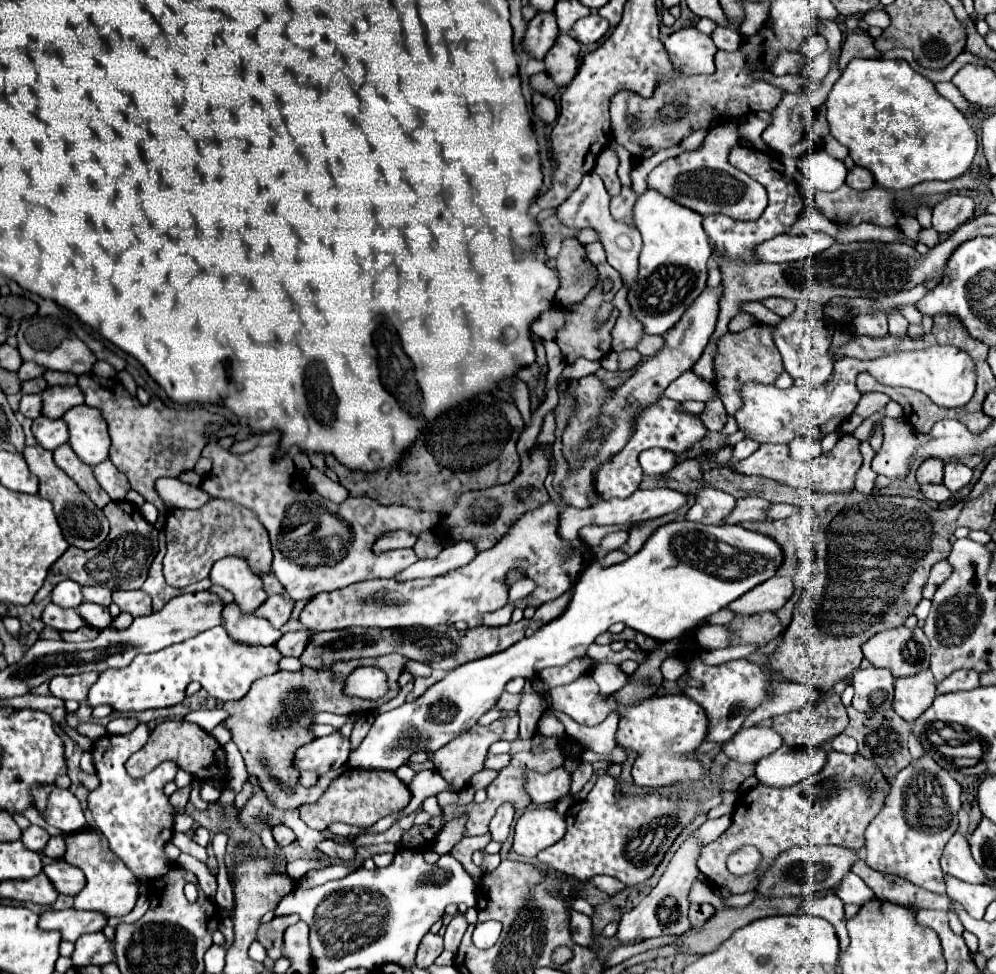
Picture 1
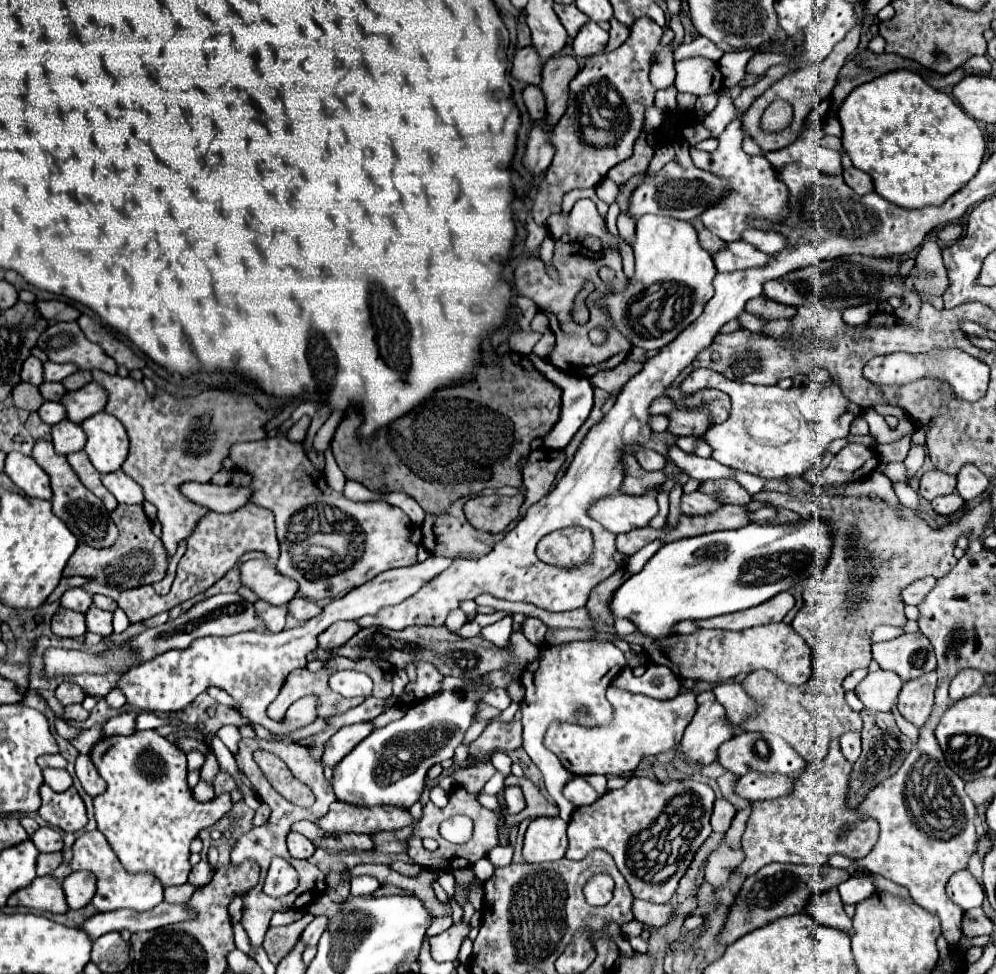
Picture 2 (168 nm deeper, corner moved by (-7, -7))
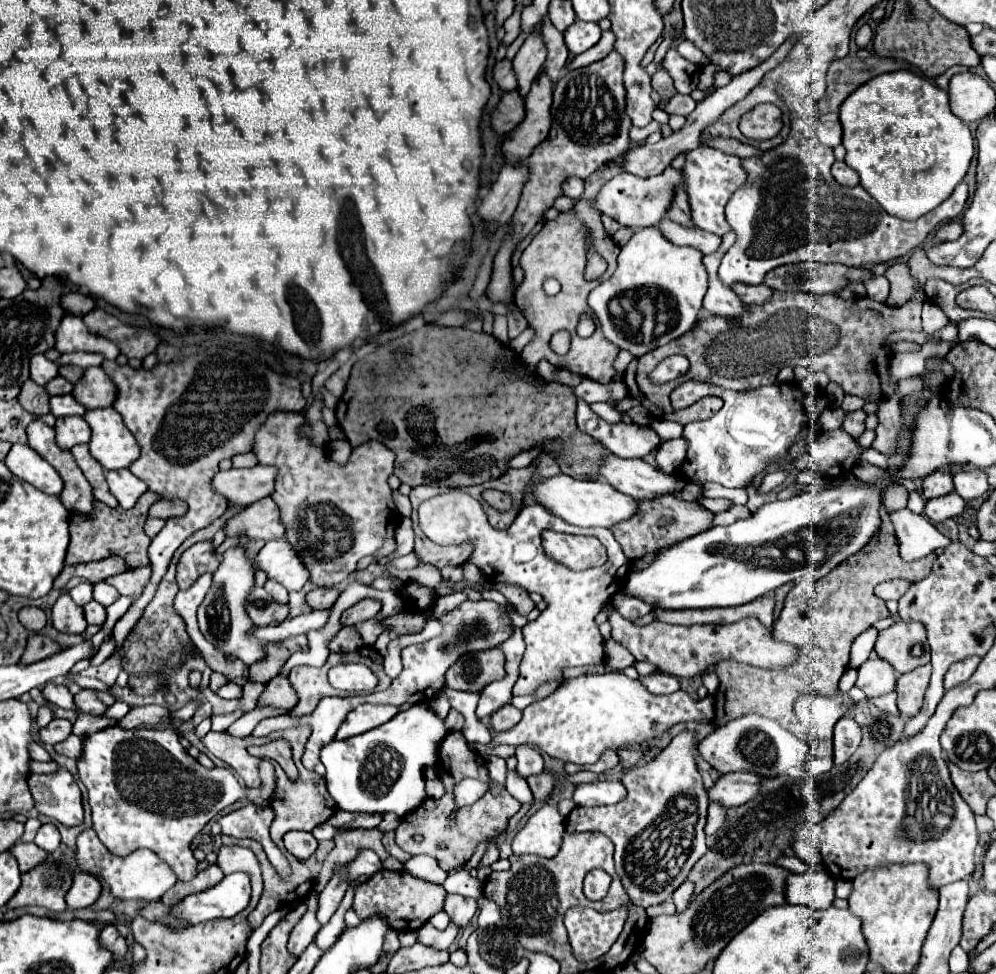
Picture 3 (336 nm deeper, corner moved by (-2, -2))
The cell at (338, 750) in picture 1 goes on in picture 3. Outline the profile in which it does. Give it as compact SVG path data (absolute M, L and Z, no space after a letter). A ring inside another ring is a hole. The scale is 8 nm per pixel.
M362 704L362 706L356 706L348 714L344 724L340 726L336 740L346 740L346 738L352 738L356 734L368 732L376 726L382 726L388 720L392 720L398 712L400 712L400 706L392 706L392 704Z

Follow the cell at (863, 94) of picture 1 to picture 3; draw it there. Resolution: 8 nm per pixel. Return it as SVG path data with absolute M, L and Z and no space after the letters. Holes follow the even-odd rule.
M910 72L880 74L842 102L844 162L858 172L860 186L892 216L918 220L940 206L962 182L974 156L968 126L950 112L948 94Z

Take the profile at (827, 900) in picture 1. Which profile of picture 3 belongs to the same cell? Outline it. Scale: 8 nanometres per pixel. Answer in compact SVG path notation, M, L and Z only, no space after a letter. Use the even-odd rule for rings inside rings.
M824 870L790 874L784 888L786 902L804 904L810 908L830 908L834 900L834 884L836 880L830 878L830 874Z

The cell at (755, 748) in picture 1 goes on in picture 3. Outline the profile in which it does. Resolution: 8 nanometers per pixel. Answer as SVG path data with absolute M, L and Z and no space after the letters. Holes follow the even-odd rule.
M744 714L726 722L724 726L718 726L712 734L700 740L698 752L720 774L754 772L762 778L776 778L786 774L788 768L798 766L806 760L808 744L770 718L764 718L760 714Z

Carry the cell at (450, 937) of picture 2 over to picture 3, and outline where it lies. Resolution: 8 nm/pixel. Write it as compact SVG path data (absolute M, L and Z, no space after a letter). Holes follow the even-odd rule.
M448 894L448 898L446 898L446 912L448 912L450 920L456 922L460 928L468 926L468 922L476 914L476 910L478 910L476 900L468 900L468 898L456 896L456 894Z

